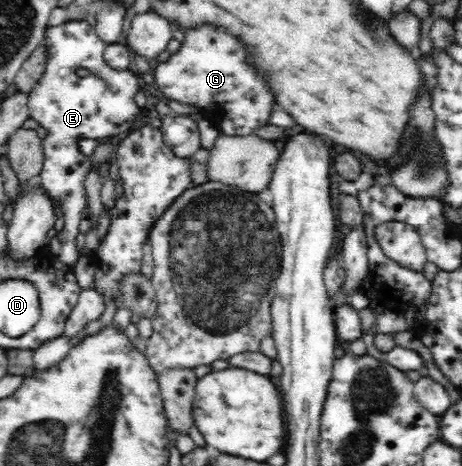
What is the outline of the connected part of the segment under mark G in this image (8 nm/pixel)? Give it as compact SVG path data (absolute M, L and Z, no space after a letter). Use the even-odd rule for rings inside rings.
M203 25L199 29L187 29L184 31L184 35L180 49L172 54L168 61L153 64L157 89L169 99L178 101L183 105L194 105L201 112L207 113L218 131L223 134L255 134L256 129L263 124L269 124L275 104L274 99L272 99L266 83L260 79L260 73L248 65L246 51L242 49L242 45L222 29L208 27L208 25Z

